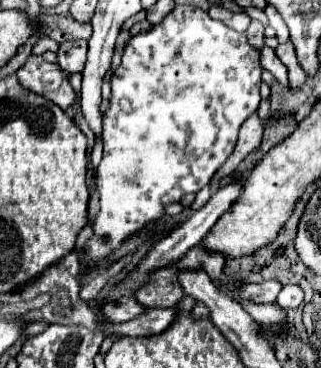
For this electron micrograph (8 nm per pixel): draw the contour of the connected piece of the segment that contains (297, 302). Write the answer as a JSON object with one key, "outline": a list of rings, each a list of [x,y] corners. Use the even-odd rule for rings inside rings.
{"outline":[[[285,286],[281,292],[279,292],[279,298],[277,298],[277,304],[283,306],[285,310],[293,310],[293,308],[299,308],[303,302],[303,290],[299,286]]]}

